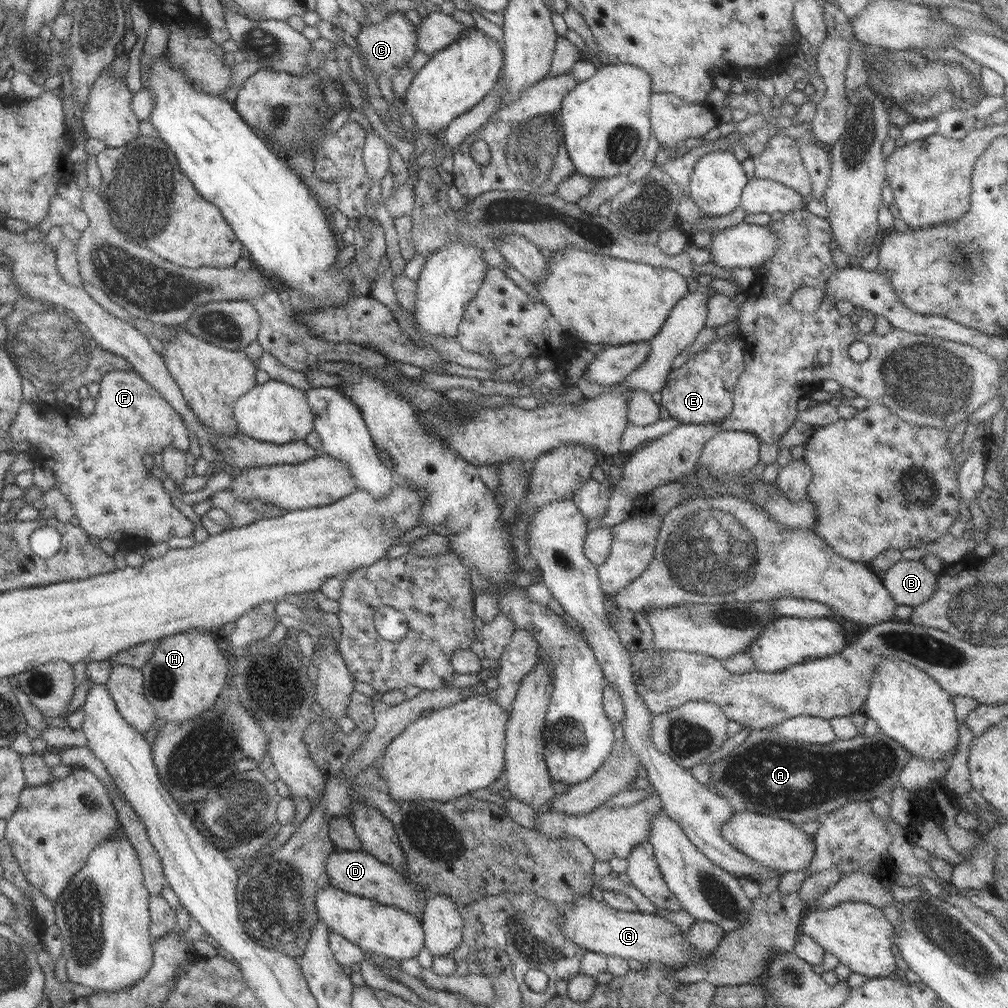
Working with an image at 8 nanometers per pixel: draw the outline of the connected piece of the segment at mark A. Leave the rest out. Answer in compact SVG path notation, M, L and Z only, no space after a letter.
M748 727L748 738L724 759L711 766L708 788L727 798L734 811L750 811L783 818L798 826L822 819L830 811L852 801L871 801L896 786L902 769L912 754L898 742L880 733L877 736L859 735L852 739L837 739L830 744L804 744L780 738L776 732Z

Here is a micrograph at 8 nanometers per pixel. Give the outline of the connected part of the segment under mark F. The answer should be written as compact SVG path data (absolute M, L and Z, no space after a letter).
M114 370L107 372L103 384L99 386L94 413L84 416L78 409L67 404L56 404L42 408L38 412L37 402L23 400L7 436L15 442L26 440L34 446L33 458L42 468L50 468L58 490L66 500L74 505L74 516L80 520L80 527L96 541L126 540L126 536L148 538L152 542L166 542L174 537L191 537L196 530L172 504L172 494L164 490L163 482L150 477L143 464L146 454L160 453L168 447L190 450L190 438L185 420L179 412L156 390L133 370Z

